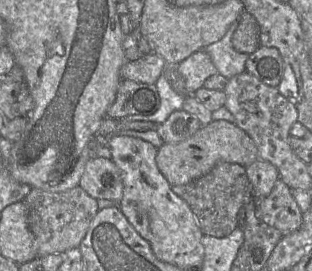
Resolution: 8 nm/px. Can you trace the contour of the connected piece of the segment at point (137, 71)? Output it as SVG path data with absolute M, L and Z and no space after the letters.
M151 52L134 61L126 61L121 67L122 79L146 84L155 84L166 68L166 61Z

